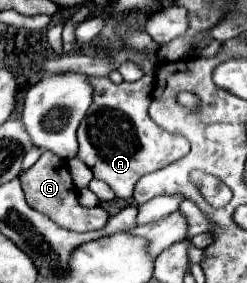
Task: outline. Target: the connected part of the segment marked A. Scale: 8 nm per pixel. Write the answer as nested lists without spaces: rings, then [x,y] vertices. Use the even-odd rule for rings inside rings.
[[[88,76],[88,80],[94,88],[94,100],[78,128],[78,158],[94,172],[94,178],[104,180],[118,198],[128,200],[140,176],[186,156],[190,142],[184,136],[166,132],[148,116],[152,76],[132,84],[114,84],[108,76]]]

